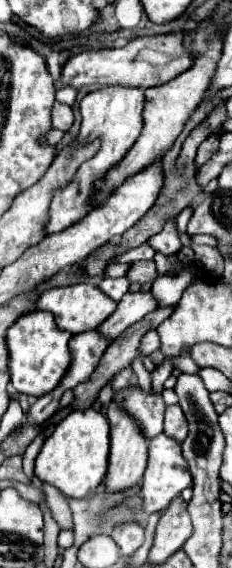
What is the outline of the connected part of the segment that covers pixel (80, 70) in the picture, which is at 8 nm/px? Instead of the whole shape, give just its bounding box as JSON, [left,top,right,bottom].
[62,35,194,89]

